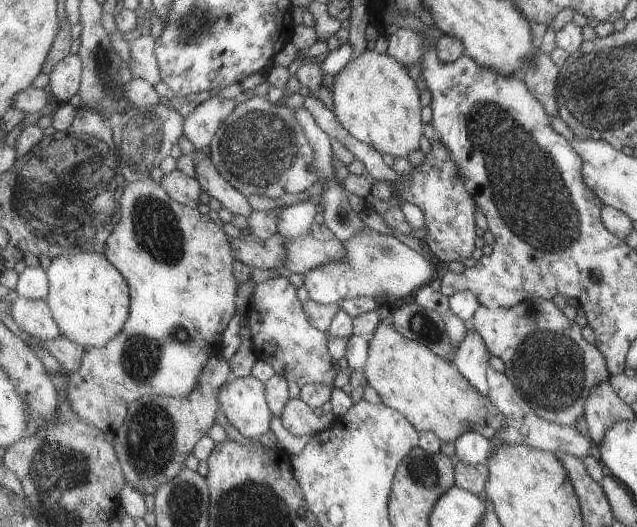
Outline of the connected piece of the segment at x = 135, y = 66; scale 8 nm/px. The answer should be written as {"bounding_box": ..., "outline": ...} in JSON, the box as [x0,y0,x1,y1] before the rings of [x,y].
{"bounding_box":[129,33,161,86],"outline":[[[145,33],[129,43],[131,57],[130,70],[137,79],[143,79],[155,86],[161,81],[159,64],[155,57],[156,38]]]}

